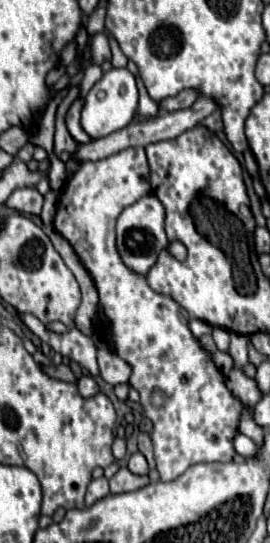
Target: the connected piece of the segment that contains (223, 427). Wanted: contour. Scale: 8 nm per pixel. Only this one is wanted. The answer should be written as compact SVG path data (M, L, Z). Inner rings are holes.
M126 148L104 160L84 162L72 174L72 178L68 178L60 194L58 212L54 216L54 228L64 240L70 242L70 246L78 254L84 270L88 272L98 290L98 308L104 310L104 318L106 322L110 322L106 340L114 346L116 354L132 368L128 384L140 392L140 404L144 408L144 414L154 424L150 436L154 444L156 468L160 472L162 482L170 482L178 478L178 472L184 472L192 464L230 462L234 458L236 452L232 448L232 438L238 434L242 402L230 394L230 390L224 384L222 372L212 362L212 356L200 346L198 338L194 338L194 334L190 332L188 312L182 306L178 306L172 298L154 292L148 286L146 278L138 276L136 272L130 272L130 268L126 268L126 264L122 264L122 258L118 256L114 230L116 218L126 206L134 204L144 194L150 194L150 168L144 148ZM154 392L164 394L162 406L150 406L150 396Z

